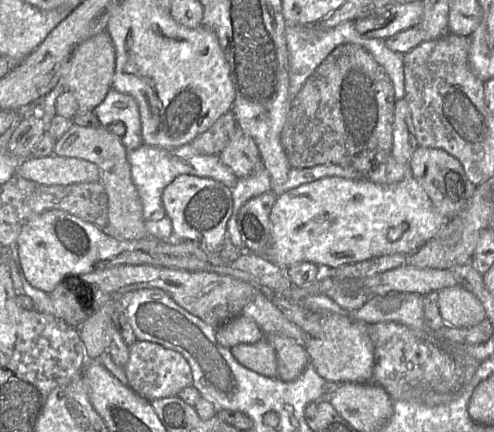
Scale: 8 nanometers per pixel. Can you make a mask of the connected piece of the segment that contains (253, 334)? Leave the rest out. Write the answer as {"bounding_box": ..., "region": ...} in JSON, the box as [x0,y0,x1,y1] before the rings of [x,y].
{"bounding_box":[216,314,264,349],"region":[[[243,314],[216,328],[216,340],[228,349],[238,344],[254,344],[262,338],[264,334],[257,324]]]}

